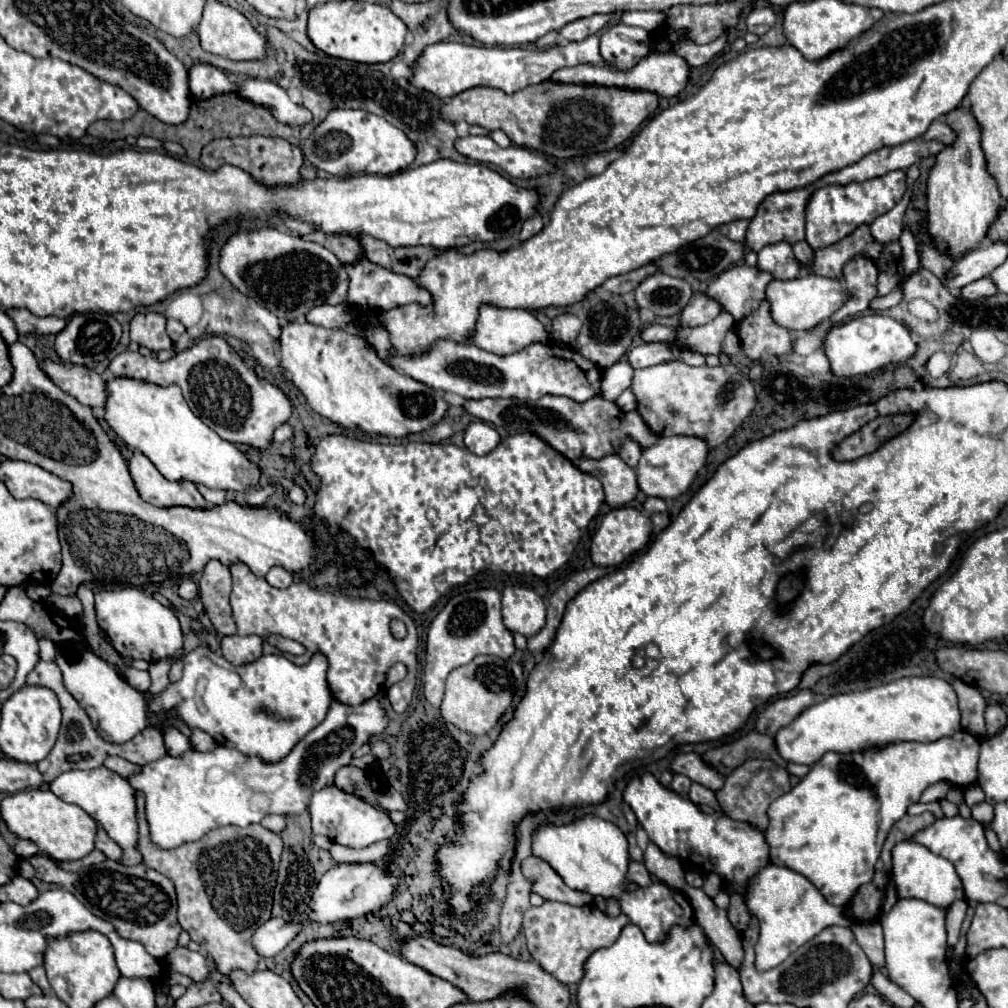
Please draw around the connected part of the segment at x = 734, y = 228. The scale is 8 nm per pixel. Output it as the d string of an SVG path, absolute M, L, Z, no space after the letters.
M734 220L734 222L730 222L730 224L724 224L724 226L720 226L720 232L722 232L724 236L728 236L730 240L744 242L746 228L748 228L748 220Z

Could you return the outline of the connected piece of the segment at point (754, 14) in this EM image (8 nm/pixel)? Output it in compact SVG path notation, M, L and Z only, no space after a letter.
M754 8L748 18L746 18L746 26L748 32L754 32L758 36L766 34L776 22L776 14L772 12L772 8Z

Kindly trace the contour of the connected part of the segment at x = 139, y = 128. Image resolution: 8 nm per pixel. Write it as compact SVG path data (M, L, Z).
M232 92L222 94L222 96L214 96L210 100L194 100L188 120L184 124L178 124L178 126L172 126L172 124L168 126L168 124L160 122L158 118L150 116L148 112L140 110L140 112L136 112L136 116L132 116L130 120L124 120L124 122L96 120L88 128L88 134L98 136L98 138L106 138L106 140L118 140L118 138L126 138L126 136L152 136L152 138L158 138L158 140L178 142L186 148L188 158L192 162L198 162L202 148L208 142L216 140L216 138L236 138L236 136L262 134L262 136L278 136L278 138L284 138L292 144L300 142L300 130L296 126L288 126L288 124L278 122L264 106L252 104L250 100L244 100L244 98L240 98L238 94L232 94Z

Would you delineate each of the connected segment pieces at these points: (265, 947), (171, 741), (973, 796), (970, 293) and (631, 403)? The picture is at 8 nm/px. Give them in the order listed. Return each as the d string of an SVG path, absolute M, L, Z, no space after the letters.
M270 918L254 932L252 946L264 958L276 956L298 934L298 930L300 930L298 924L288 924L282 918Z
M168 726L164 730L164 746L170 756L180 756L180 752L188 752L188 748L192 748L190 740L174 726Z
M974 784L974 786L968 786L968 788L966 788L964 798L966 798L968 808L972 808L972 806L976 806L976 804L984 802L984 792L982 792L982 790L980 790L980 788Z
M988 276L962 288L962 296L968 300L978 300L978 298L994 296L994 294L998 294L998 288L996 288L996 284L992 284L992 278L988 278Z
M628 388L628 390L624 390L624 392L622 392L622 396L616 400L616 404L618 404L618 408L620 408L620 410L624 410L624 412L634 410L634 408L636 408L636 398L634 398L632 390L630 390L630 388Z

